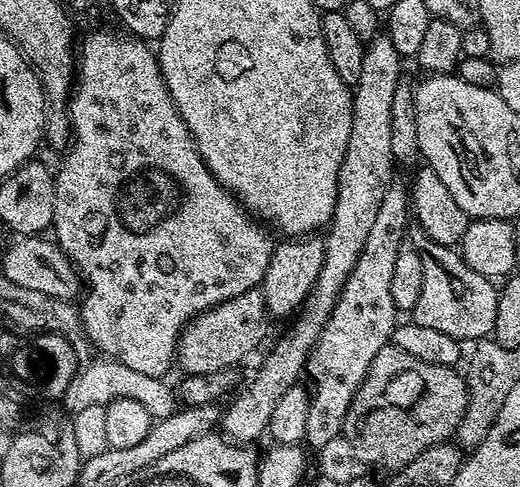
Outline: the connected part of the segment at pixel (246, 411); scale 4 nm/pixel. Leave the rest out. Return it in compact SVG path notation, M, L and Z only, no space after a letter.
M385 31L377 32L364 48L360 79L352 89L352 135L348 135L348 151L344 151L344 163L340 167L336 207L324 233L324 265L302 308L289 322L290 330L271 347L254 378L229 398L230 406L220 417L220 429L235 443L254 443L250 441L269 430L272 410L276 403L280 403L284 391L299 384L301 377L298 376L303 376L310 352L332 315L348 275L352 275L352 267L356 267L356 259L360 259L360 251L364 251L364 243L384 200L384 191L388 191L396 177L396 162L392 155L392 95L396 92L396 83L404 76L402 65L404 58L398 54Z

